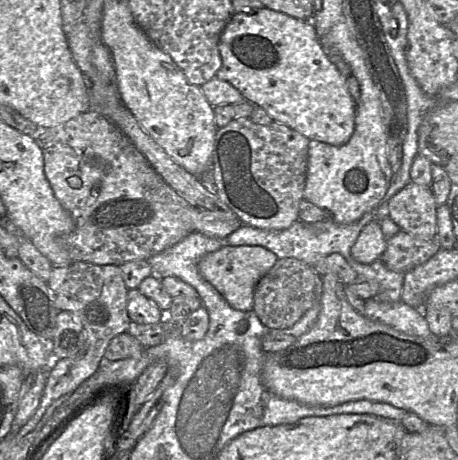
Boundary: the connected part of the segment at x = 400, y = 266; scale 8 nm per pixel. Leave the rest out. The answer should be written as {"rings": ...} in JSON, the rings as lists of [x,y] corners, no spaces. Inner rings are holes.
{"rings":[[[400,230],[386,241],[386,249],[380,258],[389,270],[406,273],[427,262],[441,249],[436,236],[422,240]]]}

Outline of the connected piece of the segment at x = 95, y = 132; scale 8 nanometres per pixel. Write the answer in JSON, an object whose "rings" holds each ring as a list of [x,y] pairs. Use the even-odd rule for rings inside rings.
{"rings":[[[90,109],[62,124],[39,129],[39,133],[34,138],[42,150],[44,158],[44,174],[51,185],[54,195],[62,207],[70,213],[75,224],[74,230],[70,234],[60,237],[60,245],[69,253],[72,262],[90,262],[97,265],[111,264],[121,266],[129,261],[148,260],[152,256],[174,246],[193,232],[189,225],[189,207],[193,206],[191,206],[163,180],[127,136],[99,111]]]}

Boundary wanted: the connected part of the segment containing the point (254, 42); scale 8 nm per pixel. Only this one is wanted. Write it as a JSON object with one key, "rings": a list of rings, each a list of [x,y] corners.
{"rings":[[[266,7],[253,12],[235,13],[220,35],[218,49],[222,63],[215,75],[216,78],[229,82],[242,94],[245,100],[251,102],[255,106],[263,108],[274,121],[292,128],[309,140],[316,140],[332,146],[341,146],[349,141],[355,129],[356,103],[349,92],[345,77],[329,59],[311,21],[298,20],[285,13]]]}

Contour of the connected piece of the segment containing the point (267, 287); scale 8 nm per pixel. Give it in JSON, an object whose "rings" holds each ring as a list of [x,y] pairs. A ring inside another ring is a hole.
{"rings":[[[295,258],[278,259],[259,280],[253,293],[253,311],[261,323],[270,329],[292,327],[315,303],[316,286],[322,277],[313,265]]]}

